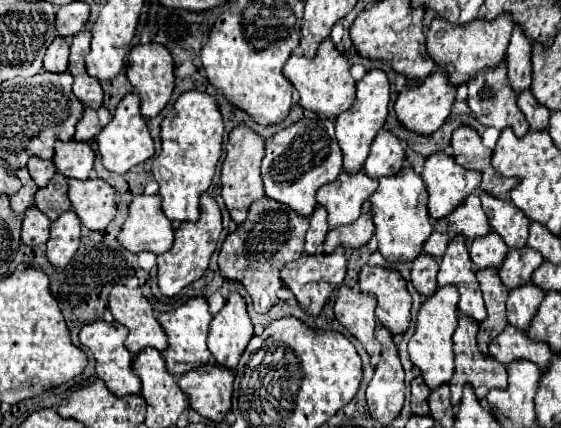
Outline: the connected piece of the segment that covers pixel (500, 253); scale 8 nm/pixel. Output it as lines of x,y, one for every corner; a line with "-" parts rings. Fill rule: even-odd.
489,233
483,241
473,241
471,243
471,261
475,265
475,269
499,269
503,265
503,259
507,257
509,249
507,245
503,245
503,241
499,241
499,237
495,237
493,233

